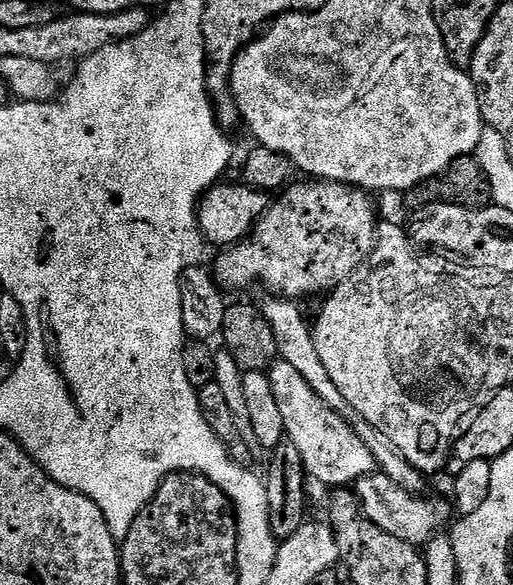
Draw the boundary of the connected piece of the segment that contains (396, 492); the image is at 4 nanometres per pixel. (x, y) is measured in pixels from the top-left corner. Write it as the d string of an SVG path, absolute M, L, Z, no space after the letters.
M379 470L356 481L354 491L367 520L374 522L374 526L378 526L378 530L386 530L386 534L394 534L394 538L402 538L402 542L407 544L426 546L435 536L441 535L449 527L448 508L450 512L450 504L447 499L445 499L446 501L431 500L428 494L417 494L402 490L402 486L398 486L398 482L390 482L390 478Z

